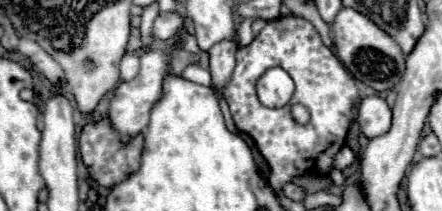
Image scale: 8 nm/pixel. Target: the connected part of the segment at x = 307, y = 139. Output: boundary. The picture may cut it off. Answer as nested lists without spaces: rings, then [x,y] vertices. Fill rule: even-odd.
[[[280,16],[268,20],[254,42],[238,50],[236,68],[226,88],[222,88],[222,94],[230,106],[238,130],[246,132],[256,142],[260,154],[266,158],[272,170],[270,186],[276,192],[296,176],[326,176],[332,170],[334,156],[344,146],[348,128],[352,124],[350,108],[358,104],[358,88],[348,70],[336,58],[334,50],[322,44],[316,28],[298,16]],[[274,66],[286,68],[296,84],[290,106],[284,108],[266,108],[260,104],[256,94],[258,78]],[[294,104],[308,108],[308,124],[298,124],[292,118],[290,108]]]

